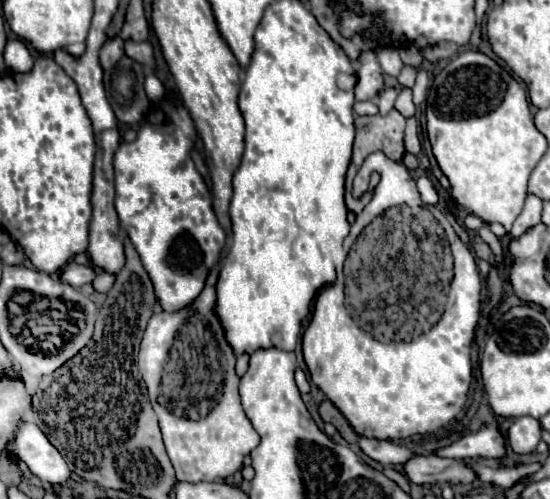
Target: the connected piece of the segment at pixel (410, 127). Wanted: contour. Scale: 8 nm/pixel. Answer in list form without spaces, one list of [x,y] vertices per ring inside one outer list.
[[[407,119],[407,127],[405,127],[405,149],[407,153],[417,155],[421,149],[419,143],[419,135],[417,135],[417,119]]]

